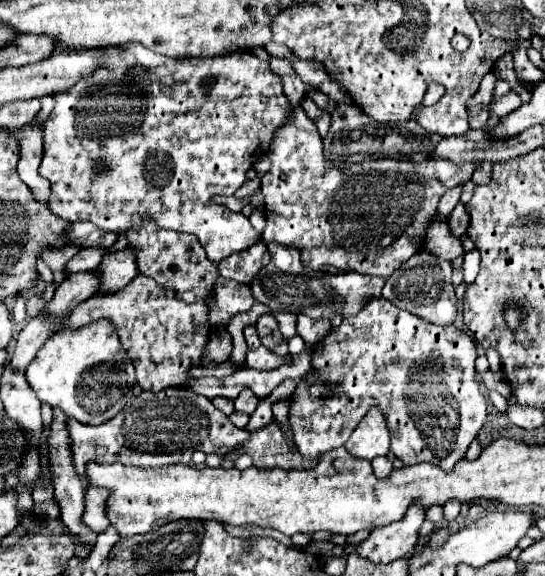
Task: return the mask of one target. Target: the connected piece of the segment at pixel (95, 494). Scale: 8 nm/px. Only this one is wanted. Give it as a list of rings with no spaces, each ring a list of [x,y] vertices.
[[[85,489],[85,523],[95,533],[103,533],[109,527],[105,517],[105,489]]]

